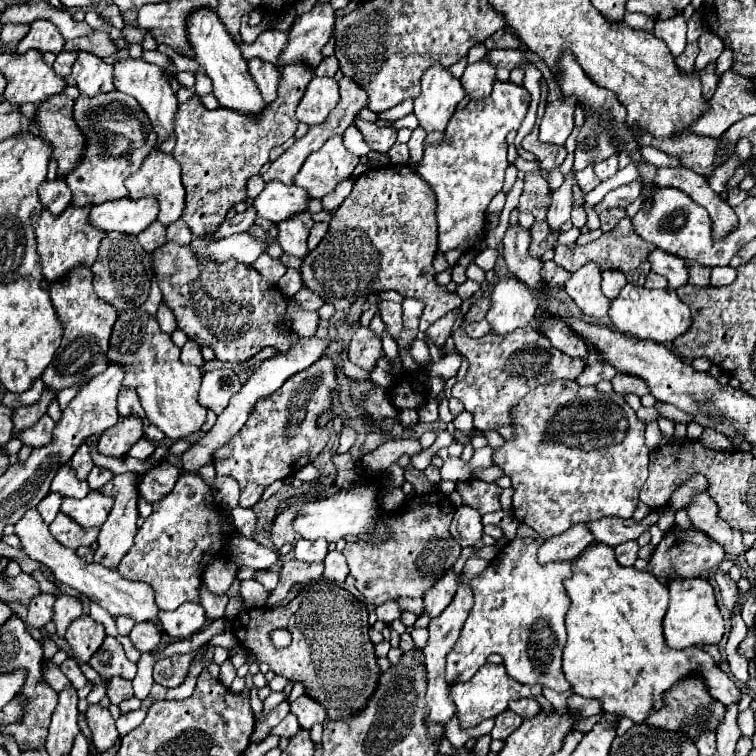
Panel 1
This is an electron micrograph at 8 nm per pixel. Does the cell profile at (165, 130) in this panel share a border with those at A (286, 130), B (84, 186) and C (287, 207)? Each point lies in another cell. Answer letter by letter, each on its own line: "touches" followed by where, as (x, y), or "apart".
A: touches (175, 118)
B: touches (143, 111)
C: apart

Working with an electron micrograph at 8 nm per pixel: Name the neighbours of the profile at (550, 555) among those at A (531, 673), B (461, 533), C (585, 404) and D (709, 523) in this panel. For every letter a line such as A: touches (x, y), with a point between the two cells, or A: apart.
A: touches (549, 562)
B: apart
C: touches (566, 531)
D: apart

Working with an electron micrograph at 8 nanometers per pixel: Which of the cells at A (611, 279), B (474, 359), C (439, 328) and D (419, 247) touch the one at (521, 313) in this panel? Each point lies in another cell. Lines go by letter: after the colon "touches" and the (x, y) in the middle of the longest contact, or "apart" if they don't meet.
A: apart
B: touches (510, 332)
C: apart
D: apart

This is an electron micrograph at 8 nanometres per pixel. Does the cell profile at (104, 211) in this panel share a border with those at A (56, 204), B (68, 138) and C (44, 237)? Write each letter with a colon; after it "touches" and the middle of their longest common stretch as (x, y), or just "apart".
A: apart
B: apart
C: touches (93, 225)

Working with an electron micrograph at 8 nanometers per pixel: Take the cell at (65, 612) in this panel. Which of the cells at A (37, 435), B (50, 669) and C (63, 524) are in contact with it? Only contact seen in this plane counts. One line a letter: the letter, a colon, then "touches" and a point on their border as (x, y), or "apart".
A: apart
B: apart
C: apart

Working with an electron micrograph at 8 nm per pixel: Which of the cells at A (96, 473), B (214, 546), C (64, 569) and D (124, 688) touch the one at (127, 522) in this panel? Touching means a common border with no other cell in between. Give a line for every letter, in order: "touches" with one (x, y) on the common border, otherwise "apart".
A: touches (105, 483)
B: touches (129, 548)
C: touches (104, 565)
D: apart

